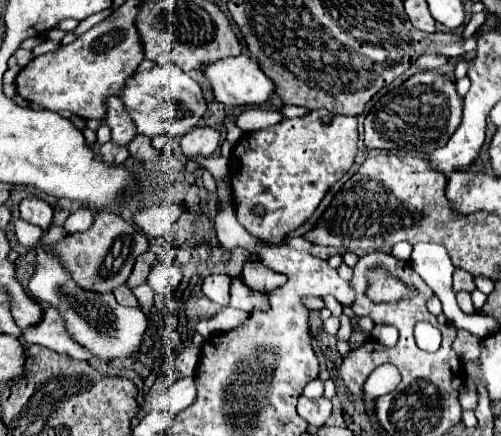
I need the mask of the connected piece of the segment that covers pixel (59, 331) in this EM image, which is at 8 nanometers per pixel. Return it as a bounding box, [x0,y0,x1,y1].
[22,307,90,361]

